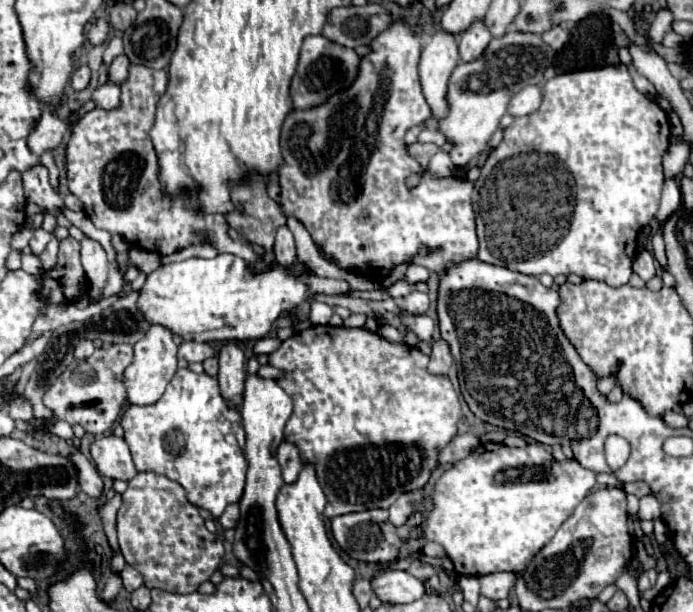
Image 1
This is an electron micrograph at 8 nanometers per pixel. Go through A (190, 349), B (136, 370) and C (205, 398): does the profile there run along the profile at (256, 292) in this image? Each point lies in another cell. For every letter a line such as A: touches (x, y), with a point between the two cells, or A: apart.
A: touches (197, 341)
B: touches (164, 326)
C: apart

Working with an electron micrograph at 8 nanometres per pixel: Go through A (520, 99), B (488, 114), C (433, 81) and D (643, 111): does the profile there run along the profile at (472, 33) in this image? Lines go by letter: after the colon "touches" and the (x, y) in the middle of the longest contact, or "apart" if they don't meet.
A: apart
B: touches (480, 55)
C: touches (458, 49)
D: apart

